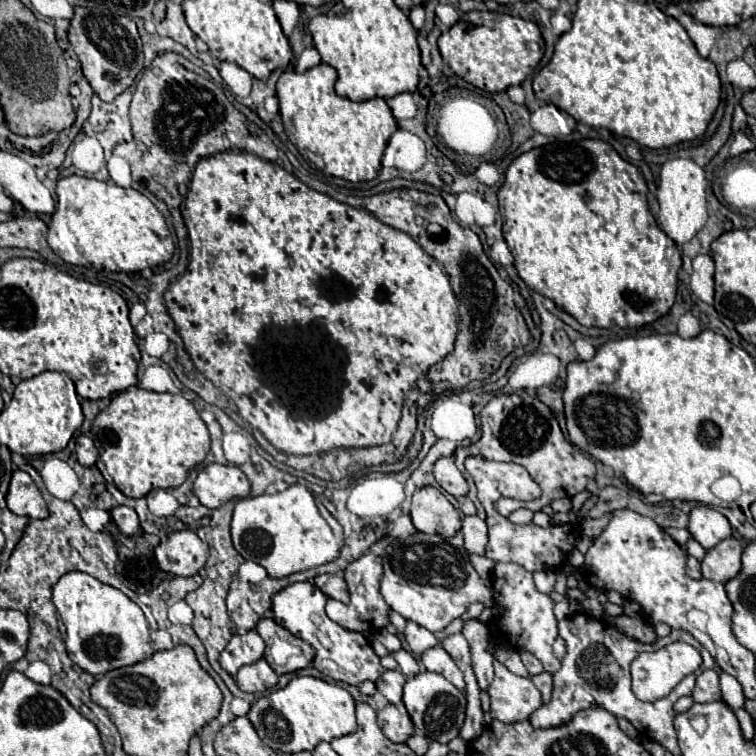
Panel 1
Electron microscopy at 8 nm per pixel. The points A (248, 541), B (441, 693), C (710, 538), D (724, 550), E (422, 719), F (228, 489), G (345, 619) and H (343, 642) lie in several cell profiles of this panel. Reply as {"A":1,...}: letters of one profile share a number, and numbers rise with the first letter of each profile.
{"A":1,"B":2,"C":3,"D":4,"E":2,"F":5,"G":6,"H":7}

